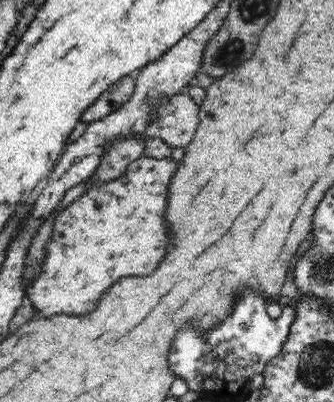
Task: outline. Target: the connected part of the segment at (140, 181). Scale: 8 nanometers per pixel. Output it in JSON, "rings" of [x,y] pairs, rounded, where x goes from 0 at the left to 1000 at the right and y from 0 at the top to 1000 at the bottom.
{"rings":[[[428,386],[398,400],[353,445],[287,460],[287,470],[269,470],[251,490],[165,535],[156,595],[138,609],[138,639],[126,647],[117,682],[75,709],[81,756],[99,761],[117,789],[156,789],[174,779],[251,784],[263,774],[281,774],[299,734],[359,689],[449,684],[479,659],[485,639],[497,634],[479,629],[479,619],[491,619],[503,600],[491,565],[497,485],[533,405],[512,388],[470,396]]]}

